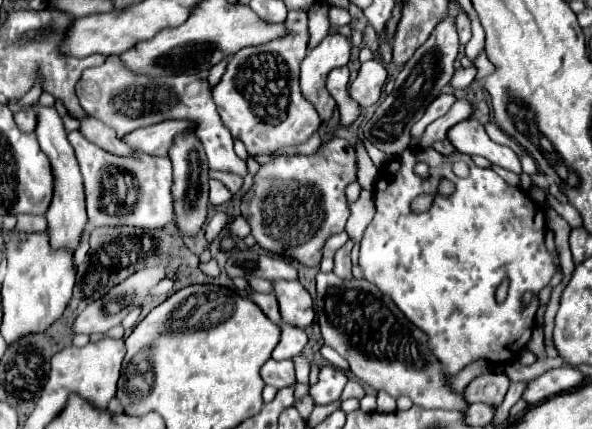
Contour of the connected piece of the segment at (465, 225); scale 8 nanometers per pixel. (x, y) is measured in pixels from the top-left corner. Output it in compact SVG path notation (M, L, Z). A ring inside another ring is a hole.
M405 150L401 156L393 158L379 170L375 182L375 216L361 238L359 266L365 280L375 284L383 294L389 294L399 310L429 336L429 348L443 364L445 374L455 376L469 362L485 358L493 364L507 364L517 360L531 338L531 328L535 324L535 312L539 306L537 294L549 284L555 274L555 264L551 254L543 244L545 236L545 212L537 206L529 194L517 186L505 184L495 172L487 168L477 168L469 156L453 152L441 156L437 150ZM463 160L469 164L469 176L459 178L453 174L453 162ZM415 162L429 164L429 178L421 180L413 174ZM447 178L455 184L455 194L441 198L437 194L439 180ZM419 194L433 194L435 200L431 208L423 214L411 210L411 200ZM503 280L509 280L509 294L503 302L495 300L495 292ZM525 292L533 294L533 300L523 308L521 296Z

